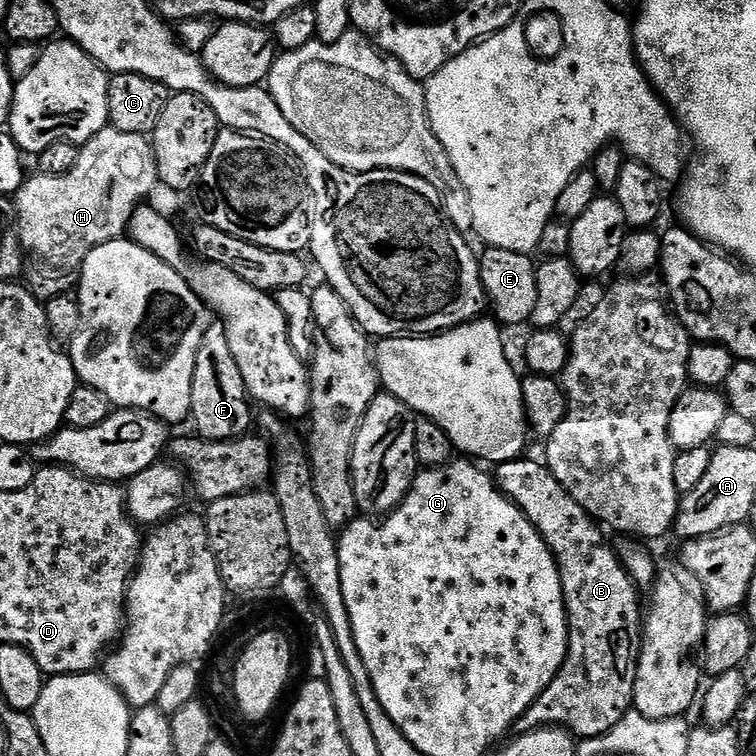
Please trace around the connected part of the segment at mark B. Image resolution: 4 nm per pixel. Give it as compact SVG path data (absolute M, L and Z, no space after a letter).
M508 460L495 469L494 479L501 492L526 514L526 518L538 530L546 546L552 551L562 578L564 605L568 611L568 656L558 670L554 682L542 690L540 697L518 718L517 733L537 732L539 728L562 728L573 737L594 737L605 735L621 722L623 716L633 707L632 695L636 681L636 662L640 659L642 639L641 593L630 574L624 568L617 549L604 541L601 525L588 515L574 498L554 478L552 471L536 460Z

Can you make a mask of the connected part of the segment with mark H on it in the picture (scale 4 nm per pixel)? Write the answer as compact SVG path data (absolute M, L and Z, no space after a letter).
M111 126L104 128L98 134L94 134L94 138L90 138L82 145L77 154L77 161L68 173L63 173L61 176L44 176L41 174L29 175L20 189L14 193L14 211L16 214L16 231L20 238L21 249L25 253L37 256L40 260L45 260L54 270L76 270L84 263L85 258L90 254L92 248L102 246L111 240L121 239L125 235L128 226L128 217L134 208L141 207L145 203L144 200L151 194L155 188L158 188L158 177L156 174L156 159L152 153L151 139L145 134L126 134L122 130Z

